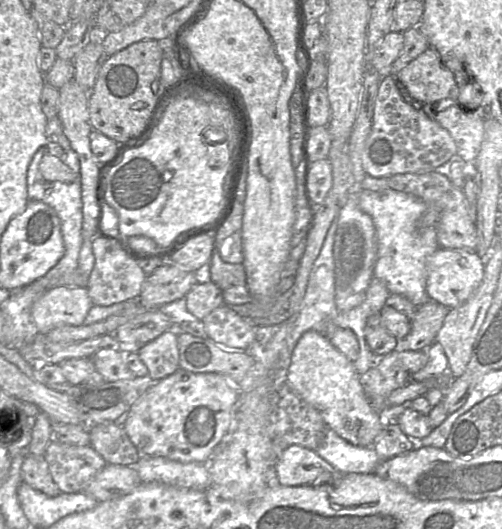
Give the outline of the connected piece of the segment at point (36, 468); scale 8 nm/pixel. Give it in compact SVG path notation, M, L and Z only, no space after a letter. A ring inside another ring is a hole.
M26 453L21 467L23 482L31 488L54 497L61 493L49 471L44 455Z

